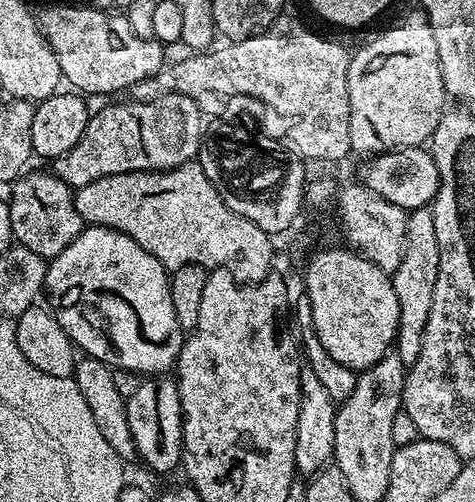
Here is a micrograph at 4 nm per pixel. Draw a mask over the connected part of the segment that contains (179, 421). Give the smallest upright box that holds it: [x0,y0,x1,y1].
[126,377,184,475]

